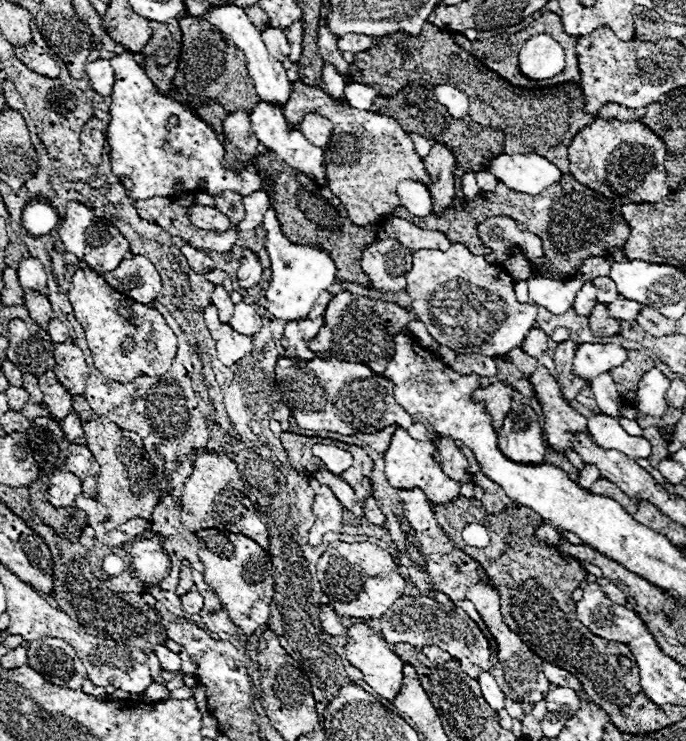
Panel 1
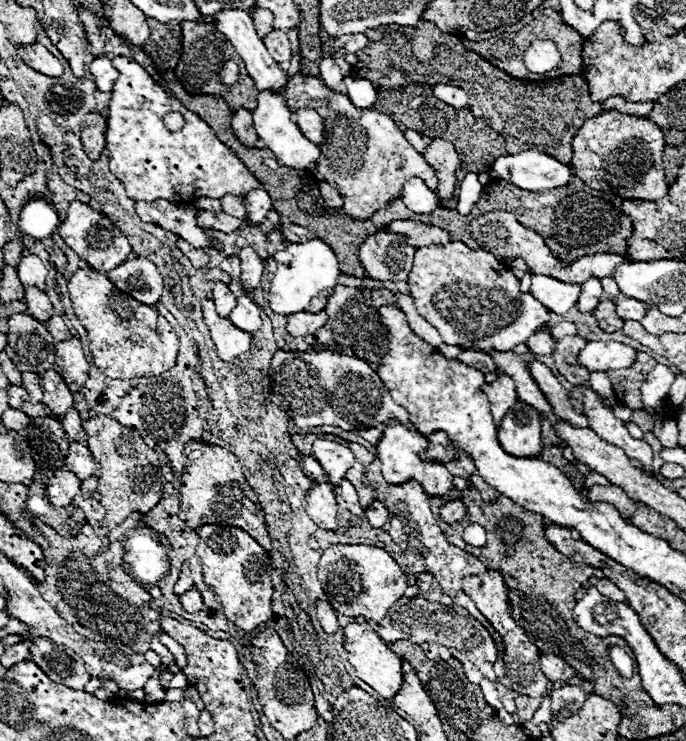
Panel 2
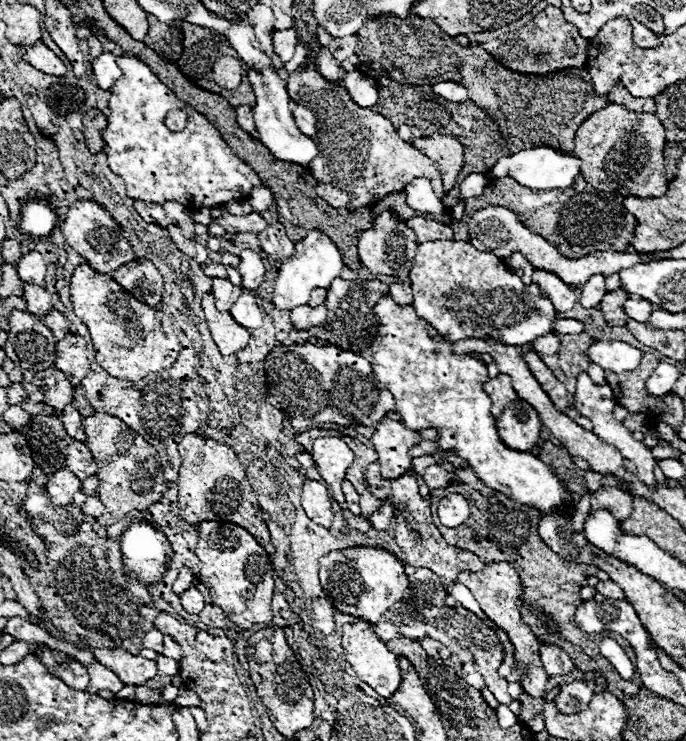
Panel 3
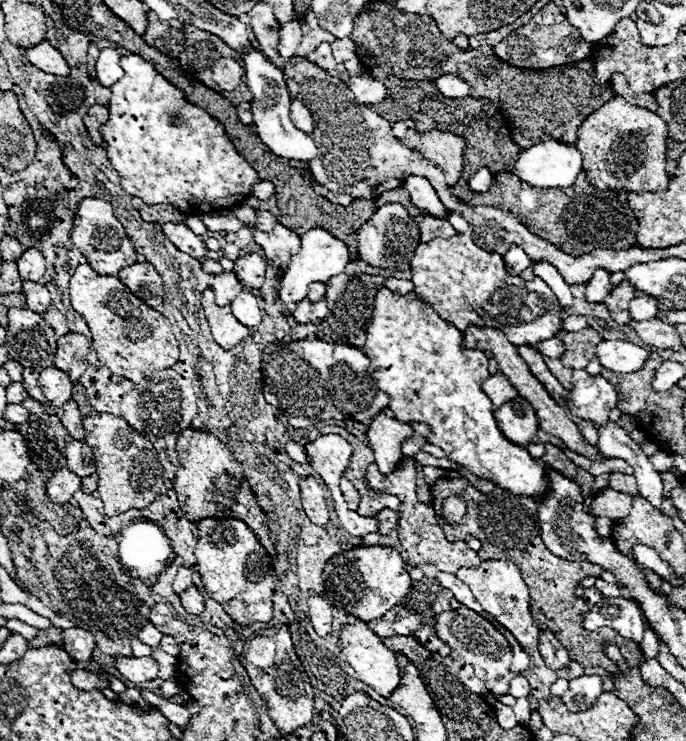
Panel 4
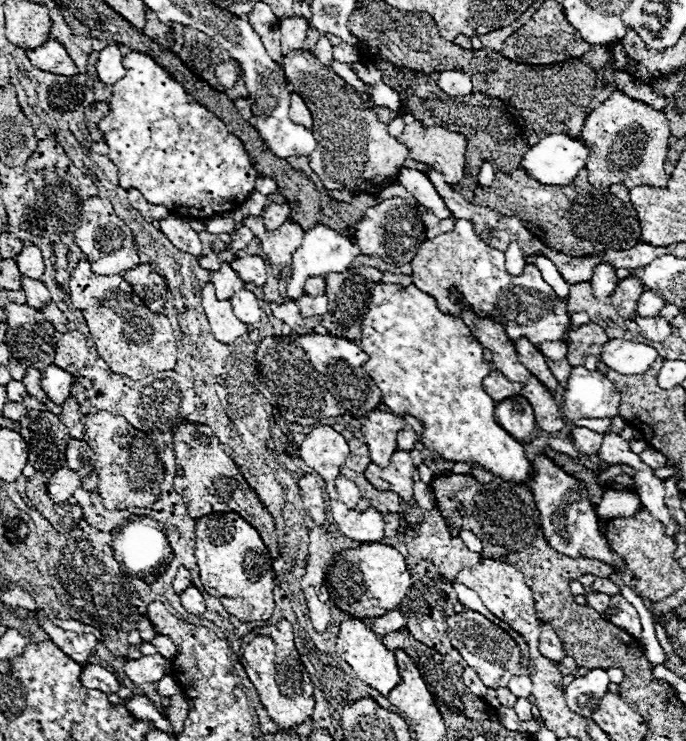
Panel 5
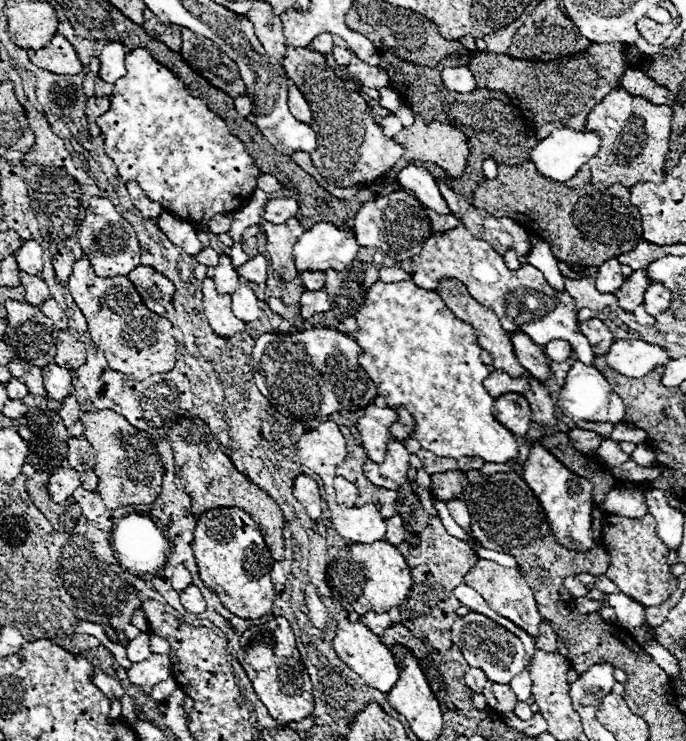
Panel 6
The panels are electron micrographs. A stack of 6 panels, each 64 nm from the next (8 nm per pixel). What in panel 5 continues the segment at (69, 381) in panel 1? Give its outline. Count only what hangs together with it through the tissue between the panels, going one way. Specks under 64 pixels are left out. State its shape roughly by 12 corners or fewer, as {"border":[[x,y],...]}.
{"border":[[80,332],[58,336],[54,364],[68,374],[86,366],[88,346]]}

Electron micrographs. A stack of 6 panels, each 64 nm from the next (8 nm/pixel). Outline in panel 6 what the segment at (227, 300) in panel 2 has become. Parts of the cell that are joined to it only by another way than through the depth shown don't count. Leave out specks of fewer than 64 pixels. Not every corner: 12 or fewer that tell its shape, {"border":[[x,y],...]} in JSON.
{"border":[[220,254],[212,280],[216,292],[232,294],[240,288],[240,278],[232,260]]}

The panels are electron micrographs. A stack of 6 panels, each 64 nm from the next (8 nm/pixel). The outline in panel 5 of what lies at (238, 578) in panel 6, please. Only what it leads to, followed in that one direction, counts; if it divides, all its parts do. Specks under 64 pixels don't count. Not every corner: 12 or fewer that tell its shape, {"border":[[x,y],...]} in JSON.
{"border":[[236,512],[196,520],[204,590],[240,622],[274,612],[272,558]]}

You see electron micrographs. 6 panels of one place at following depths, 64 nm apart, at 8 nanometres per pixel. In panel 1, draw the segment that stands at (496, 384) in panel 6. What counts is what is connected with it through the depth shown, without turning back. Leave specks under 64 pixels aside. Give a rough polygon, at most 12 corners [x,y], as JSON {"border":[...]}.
{"border":[[504,382],[474,390],[498,432],[510,410],[510,388]]}

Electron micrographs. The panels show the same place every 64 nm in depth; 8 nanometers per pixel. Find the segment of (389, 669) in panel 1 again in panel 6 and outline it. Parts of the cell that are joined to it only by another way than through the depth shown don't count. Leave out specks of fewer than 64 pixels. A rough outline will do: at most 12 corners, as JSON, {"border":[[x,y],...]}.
{"border":[[338,622],[338,658],[368,686],[390,692],[394,654],[362,622]]}

